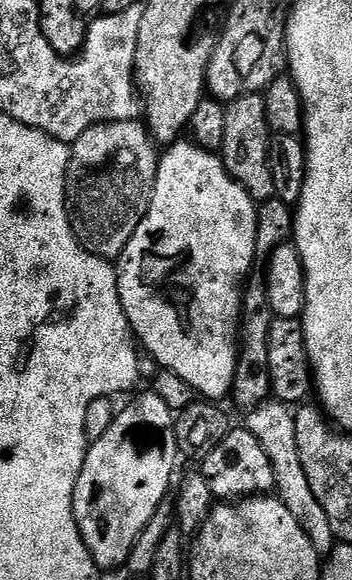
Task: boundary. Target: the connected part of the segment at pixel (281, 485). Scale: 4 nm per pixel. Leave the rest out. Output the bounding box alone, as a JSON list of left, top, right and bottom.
[246,401,334,553]

